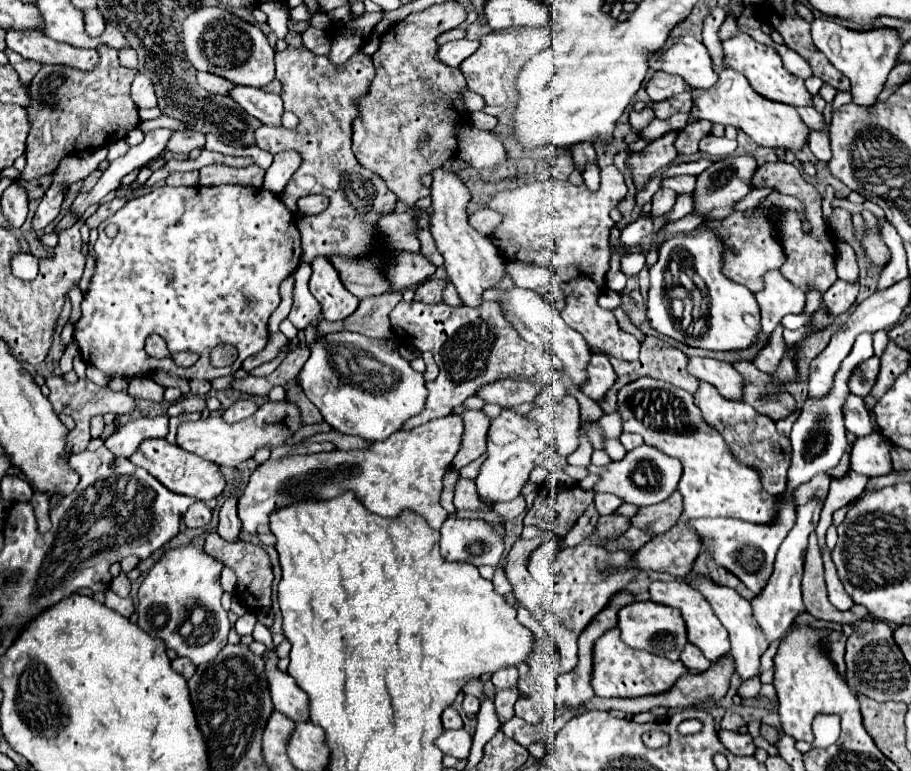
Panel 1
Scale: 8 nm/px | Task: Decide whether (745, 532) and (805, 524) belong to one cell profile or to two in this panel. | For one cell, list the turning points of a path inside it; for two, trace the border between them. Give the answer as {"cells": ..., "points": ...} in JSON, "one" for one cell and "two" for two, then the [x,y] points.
{"cells":"two","points":[[754,595],[759,595],[765,589],[773,573],[777,552],[795,523],[796,507]]}

